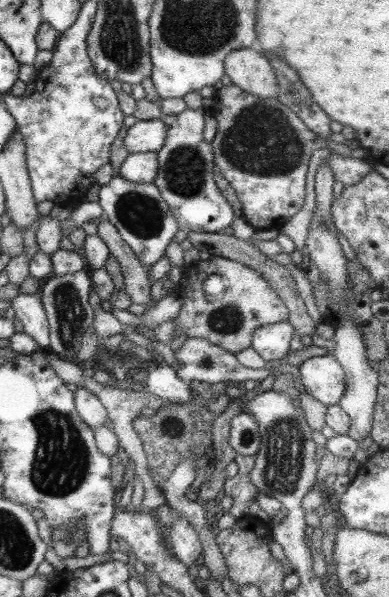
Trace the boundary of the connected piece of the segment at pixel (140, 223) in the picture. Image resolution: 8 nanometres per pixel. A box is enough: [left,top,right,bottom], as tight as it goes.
[97,175,179,270]

